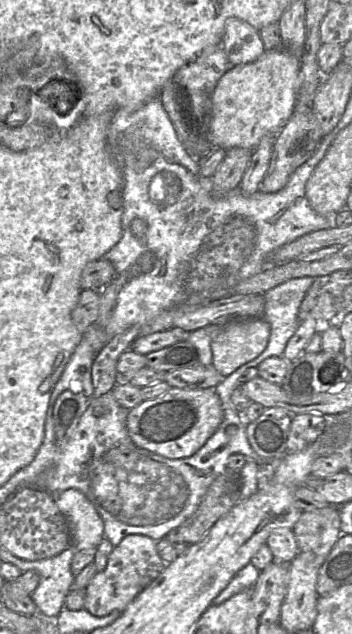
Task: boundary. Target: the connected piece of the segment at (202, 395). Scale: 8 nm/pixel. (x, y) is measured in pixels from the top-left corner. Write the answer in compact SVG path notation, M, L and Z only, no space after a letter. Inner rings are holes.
M170 388L165 394L142 401L130 409L126 427L137 447L170 459L180 459L196 453L215 433L223 417L221 401L215 388Z

